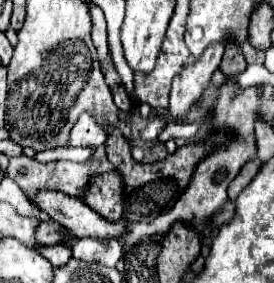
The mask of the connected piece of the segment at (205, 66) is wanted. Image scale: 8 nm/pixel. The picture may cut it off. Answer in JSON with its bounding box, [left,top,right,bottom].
[169,42,225,118]

